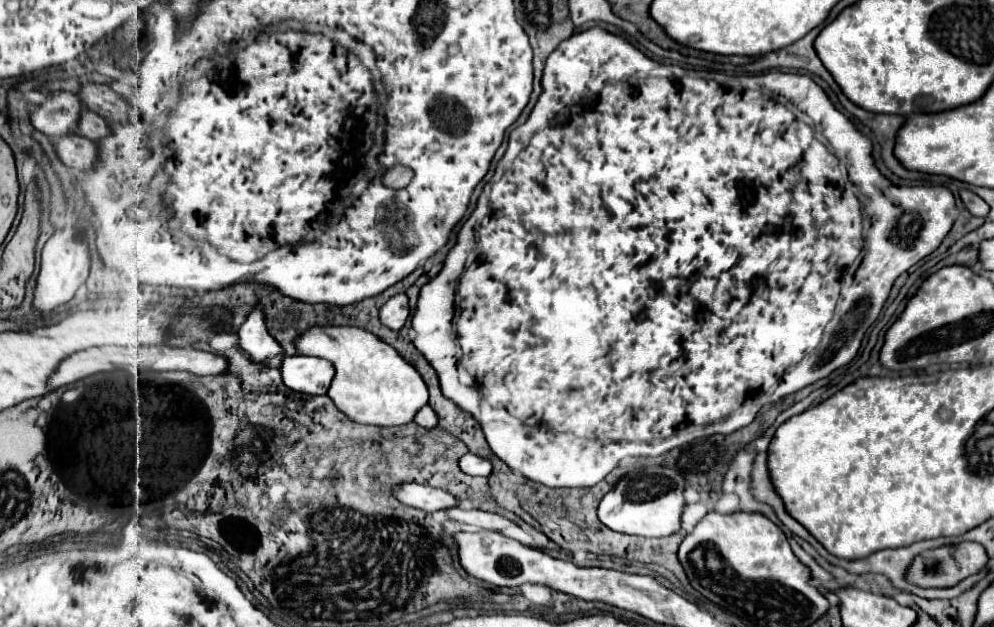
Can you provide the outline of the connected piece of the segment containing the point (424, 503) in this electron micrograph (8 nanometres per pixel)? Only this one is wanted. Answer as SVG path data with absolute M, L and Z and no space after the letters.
M401 484L397 486L395 494L401 494L401 502L409 504L413 508L425 510L425 512L437 512L437 510L449 510L459 506L459 498L441 490L441 488L431 488L431 486L421 486L421 484Z

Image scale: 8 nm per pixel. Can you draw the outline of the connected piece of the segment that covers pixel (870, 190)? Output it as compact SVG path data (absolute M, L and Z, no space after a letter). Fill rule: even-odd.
M593 26L569 36L549 54L543 68L541 86L543 92L539 94L527 122L515 128L509 135L513 138L513 146L523 146L521 150L517 150L521 152L517 154L517 162L513 162L511 170L507 170L503 178L493 184L489 202L484 195L481 196L482 201L478 200L475 212L459 230L457 244L447 254L443 270L421 288L411 324L417 332L415 346L435 368L445 398L471 412L471 416L479 422L493 454L499 456L513 472L519 472L525 478L549 488L595 486L625 456L659 456L675 446L693 442L693 438L731 434L733 430L751 424L755 414L765 404L777 402L779 398L793 394L817 382L819 378L829 376L839 366L845 366L857 354L869 326L879 318L897 276L901 276L921 258L937 250L953 226L953 218L947 214L947 210L955 206L951 190L945 186L891 184L873 162L871 140L861 134L845 114L835 110L823 88L815 84L807 74L769 71L757 76L731 76L725 78L725 82L689 78L685 69L679 65L653 61L625 38L611 34L601 26ZM816 132L829 142L831 148L837 148L837 158L847 166L851 182L861 188L861 193L860 189L851 192L847 188L845 178L839 172L837 158L827 150L823 142L815 138ZM858 194L861 194L862 202L857 197ZM481 216L485 218L481 222L477 242L479 258L461 276L467 254L475 246L475 228ZM870 216L871 228L864 242L863 224L870 221ZM861 250L865 250L865 256L853 274L853 284L847 288L841 306L841 278ZM455 290L459 290L461 294L461 314L453 332ZM459 358L463 370L471 376L469 382L473 386L465 386L459 382Z

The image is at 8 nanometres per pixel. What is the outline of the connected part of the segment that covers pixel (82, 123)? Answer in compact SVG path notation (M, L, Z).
M83 110L81 118L79 118L77 134L85 136L85 138L91 138L93 142L99 142L99 140L103 140L105 136L111 134L109 128L111 126L109 126L109 122L105 118L101 118L99 114L95 114L91 110Z

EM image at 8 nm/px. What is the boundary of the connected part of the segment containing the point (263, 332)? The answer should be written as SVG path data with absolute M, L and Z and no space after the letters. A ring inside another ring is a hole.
M255 306L249 312L247 322L239 328L239 344L245 354L255 362L263 362L271 356L281 354L281 346L277 346L275 338L267 332L265 314L261 306Z

